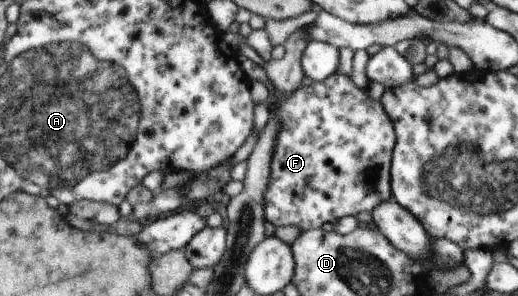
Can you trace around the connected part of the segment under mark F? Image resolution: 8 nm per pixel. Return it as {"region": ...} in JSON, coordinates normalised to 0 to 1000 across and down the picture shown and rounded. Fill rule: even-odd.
{"region":[[[465,186],[465,216],[473,230],[473,243],[481,247],[481,257],[488,260],[490,277],[510,277],[523,311],[523,338],[517,345],[521,358],[523,392],[531,389],[544,412],[544,436],[539,446],[533,503],[525,541],[525,601],[519,618],[519,642],[514,655],[514,730],[517,750],[529,764],[571,764],[583,784],[600,774],[618,774],[627,757],[649,753],[651,743],[658,743],[662,730],[689,730],[693,716],[714,716],[726,709],[732,689],[741,686],[745,676],[757,669],[755,632],[753,632],[753,547],[757,537],[757,500],[761,497],[763,459],[761,439],[755,419],[755,405],[739,368],[739,355],[730,338],[720,338],[712,328],[708,307],[693,301],[693,291],[678,270],[676,253],[651,243],[641,250],[624,277],[604,277],[598,291],[587,291],[575,297],[560,328],[552,328],[542,341],[537,338],[537,314],[527,291],[525,274],[517,260],[515,240],[508,223],[496,223],[488,203],[473,196]]]}

